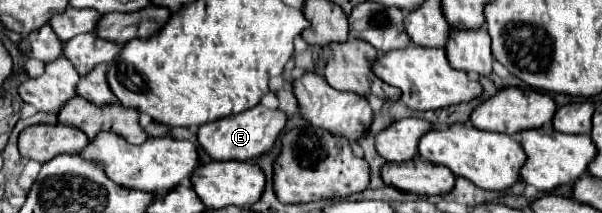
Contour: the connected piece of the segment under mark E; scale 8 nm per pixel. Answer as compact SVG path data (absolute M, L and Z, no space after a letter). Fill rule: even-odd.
M255 105L253 109L247 109L245 113L237 113L237 117L225 117L225 121L215 121L215 125L201 125L201 129L197 131L197 139L211 159L253 161L255 157L259 157L261 153L269 151L275 145L277 135L285 127L285 121L287 117L283 111Z

